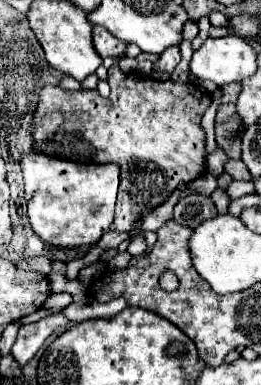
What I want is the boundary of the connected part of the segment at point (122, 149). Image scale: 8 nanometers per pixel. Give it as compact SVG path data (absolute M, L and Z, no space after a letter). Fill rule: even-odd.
M114 64L110 70L108 70L108 82L110 82L110 96L108 98L100 98L98 90L64 90L60 86L46 86L42 92L40 92L40 102L38 102L38 108L36 108L36 116L34 116L34 122L32 122L32 132L34 132L34 144L36 144L36 150L40 152L46 152L46 154L52 154L52 156L62 156L66 160L80 160L80 162L114 162L122 168L122 174L120 174L120 190L118 190L118 202L116 202L116 216L114 216L114 228L116 232L130 232L136 218L142 218L144 214L152 212L154 208L158 208L162 202L168 200L168 196L176 190L176 186L180 186L182 182L192 182L196 178L200 178L206 170L206 134L200 126L200 120L202 120L202 114L204 110L210 106L210 94L200 90L198 86L194 84L176 84L172 80L166 80L166 82L158 82L158 80L152 80L152 78L146 78L146 76L140 76L140 74L124 74L120 72L118 64Z

